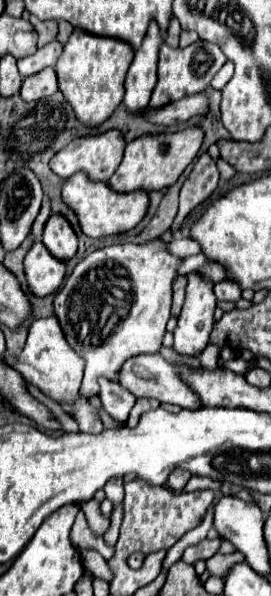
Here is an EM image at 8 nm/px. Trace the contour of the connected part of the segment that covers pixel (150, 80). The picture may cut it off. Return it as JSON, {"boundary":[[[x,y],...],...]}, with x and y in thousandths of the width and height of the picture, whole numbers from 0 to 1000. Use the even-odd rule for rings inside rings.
{"boundary":[[[576,35],[554,39],[546,55],[494,92],[494,102],[465,126],[465,159],[458,176],[487,190],[517,190],[539,183],[561,149],[576,143],[576,116],[583,116],[583,89],[605,76],[605,55]]]}

